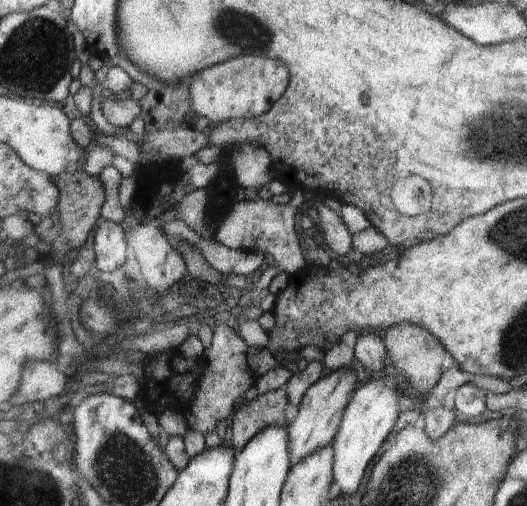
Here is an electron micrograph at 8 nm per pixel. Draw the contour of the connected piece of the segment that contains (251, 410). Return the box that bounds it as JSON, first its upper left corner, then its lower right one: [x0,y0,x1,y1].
[228,385,288,451]

